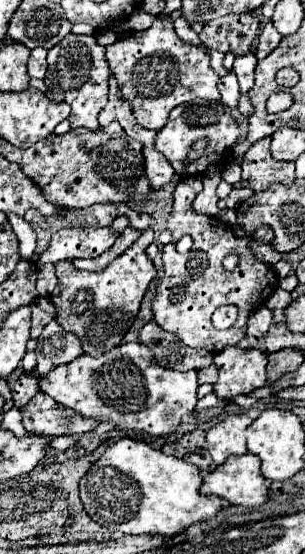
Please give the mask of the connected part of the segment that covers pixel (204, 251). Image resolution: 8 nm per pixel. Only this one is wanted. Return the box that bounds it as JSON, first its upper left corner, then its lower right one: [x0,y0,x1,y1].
[152,177,278,353]

